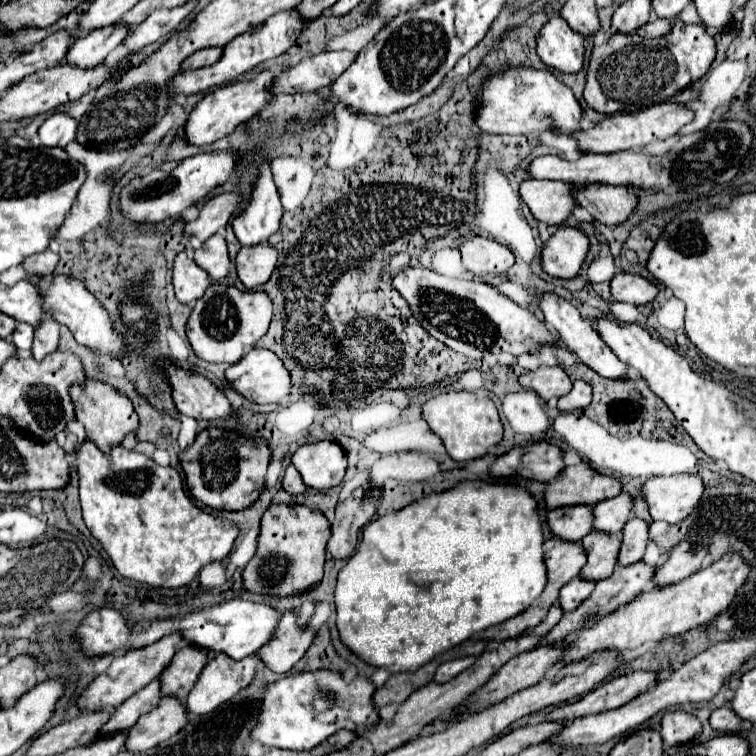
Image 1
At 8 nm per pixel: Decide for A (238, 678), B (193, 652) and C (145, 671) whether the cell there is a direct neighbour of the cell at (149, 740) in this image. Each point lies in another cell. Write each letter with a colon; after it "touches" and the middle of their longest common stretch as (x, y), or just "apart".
A: touches (187, 707)
B: touches (174, 695)
C: apart

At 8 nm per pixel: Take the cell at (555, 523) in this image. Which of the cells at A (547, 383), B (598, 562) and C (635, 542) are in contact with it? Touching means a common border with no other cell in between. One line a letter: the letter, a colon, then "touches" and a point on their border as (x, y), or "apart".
A: apart
B: touches (586, 534)
C: apart

